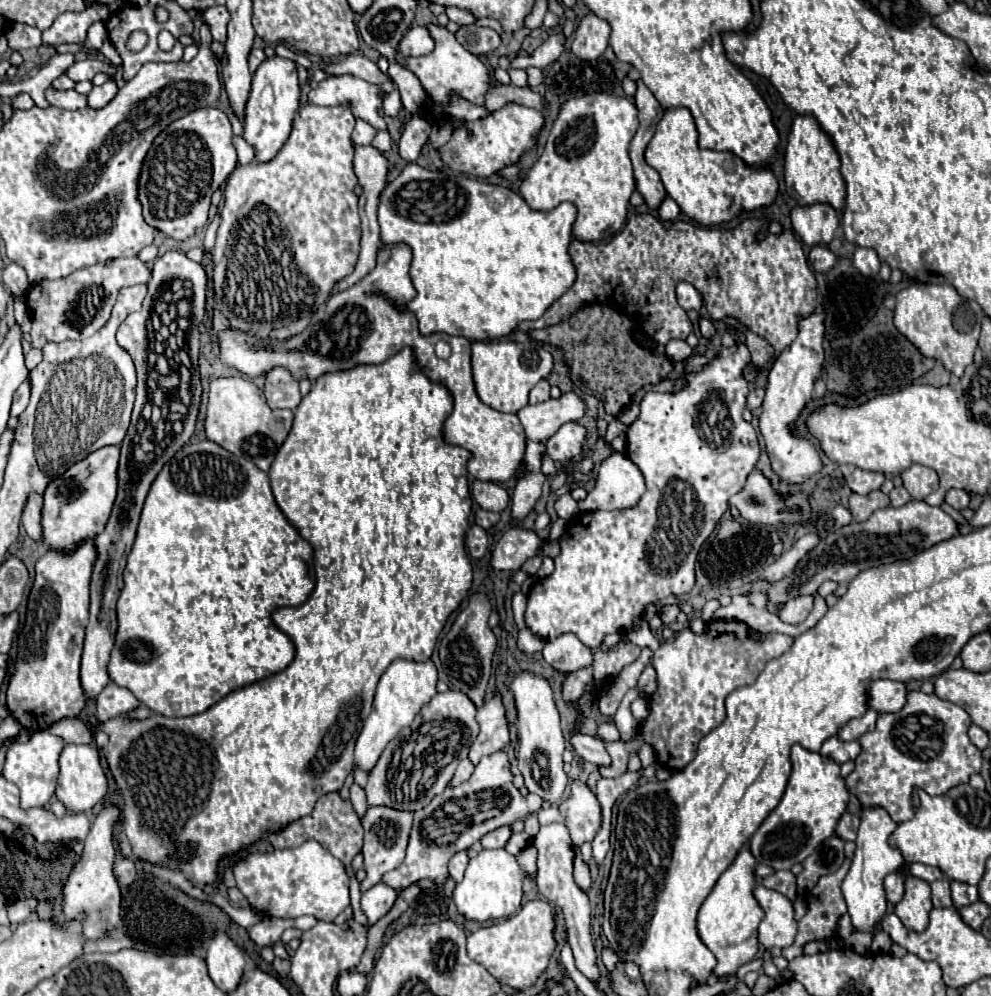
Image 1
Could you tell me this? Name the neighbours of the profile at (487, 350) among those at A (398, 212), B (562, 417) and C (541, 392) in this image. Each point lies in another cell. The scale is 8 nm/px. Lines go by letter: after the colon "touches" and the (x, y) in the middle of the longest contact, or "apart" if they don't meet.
A: touches (488, 340)
B: touches (522, 407)
C: touches (532, 388)

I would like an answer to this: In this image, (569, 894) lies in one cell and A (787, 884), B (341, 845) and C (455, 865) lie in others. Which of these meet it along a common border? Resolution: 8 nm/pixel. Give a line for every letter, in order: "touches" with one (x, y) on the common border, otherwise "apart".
A: apart
B: apart
C: apart

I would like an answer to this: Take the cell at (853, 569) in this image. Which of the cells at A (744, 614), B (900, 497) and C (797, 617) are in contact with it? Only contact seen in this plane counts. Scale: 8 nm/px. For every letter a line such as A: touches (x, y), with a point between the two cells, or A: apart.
A: touches (768, 608)
B: touches (900, 505)
C: touches (799, 594)

